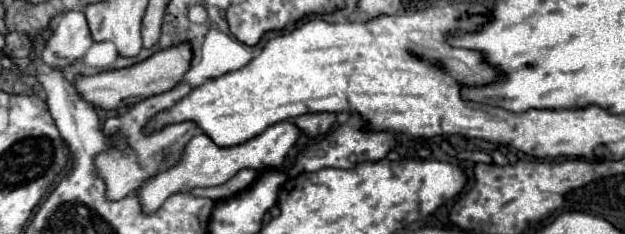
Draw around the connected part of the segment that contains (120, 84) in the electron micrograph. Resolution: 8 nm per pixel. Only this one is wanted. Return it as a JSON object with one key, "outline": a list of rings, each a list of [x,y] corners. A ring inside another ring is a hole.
{"outline":[[[179,44],[179,46],[171,46],[167,50],[161,50],[161,52],[153,54],[151,58],[147,58],[139,64],[133,64],[129,68],[105,70],[105,72],[97,72],[93,76],[77,76],[73,86],[85,102],[89,102],[97,108],[103,108],[103,110],[117,110],[123,106],[137,104],[149,96],[171,90],[173,86],[179,84],[179,78],[183,78],[183,74],[189,70],[189,64],[191,64],[191,48],[187,44]]]}

